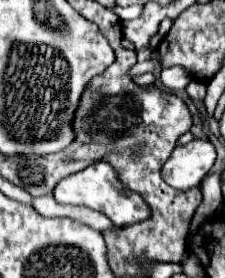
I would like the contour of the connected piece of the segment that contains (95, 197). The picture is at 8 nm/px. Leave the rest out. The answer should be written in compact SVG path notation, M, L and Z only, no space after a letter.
M104 160L94 162L88 168L62 178L54 188L54 198L58 204L82 204L92 210L98 210L104 216L108 216L114 226L128 226L128 224L140 222L150 216L150 210L144 204L142 196L138 196L136 192L130 192L128 188L118 184L118 176L116 176L114 168L110 164L106 164Z

